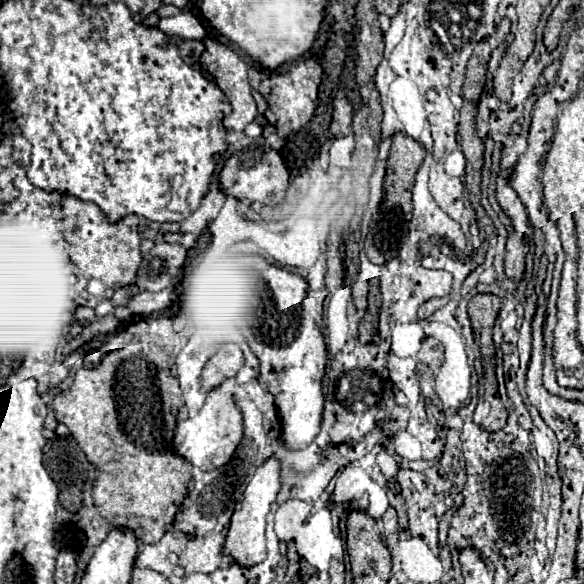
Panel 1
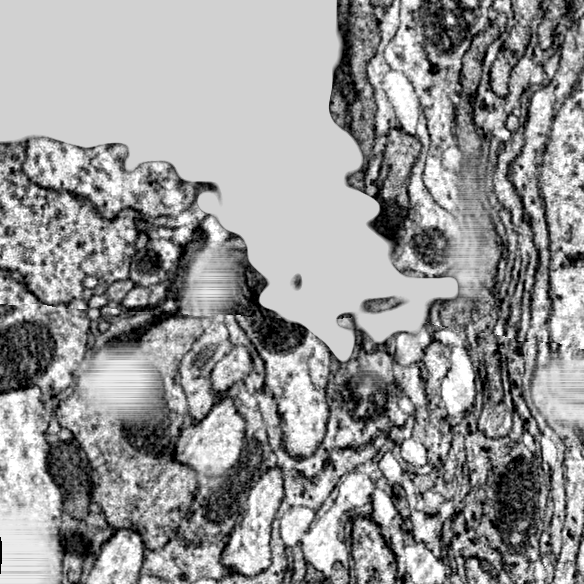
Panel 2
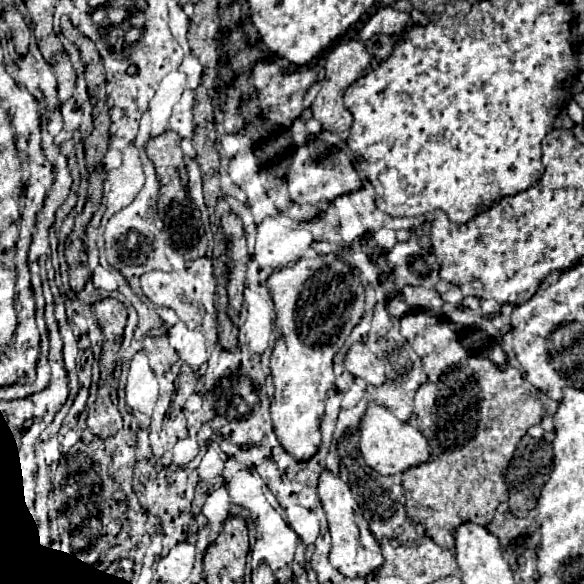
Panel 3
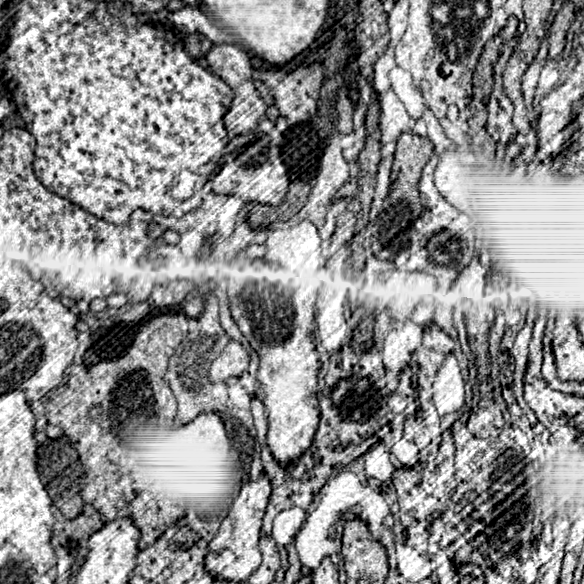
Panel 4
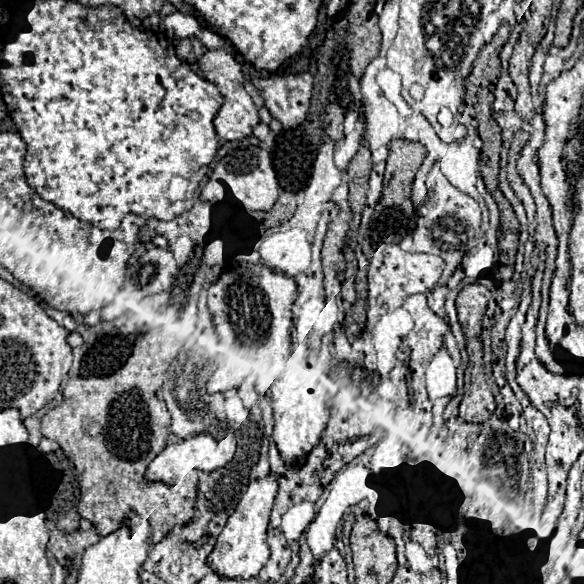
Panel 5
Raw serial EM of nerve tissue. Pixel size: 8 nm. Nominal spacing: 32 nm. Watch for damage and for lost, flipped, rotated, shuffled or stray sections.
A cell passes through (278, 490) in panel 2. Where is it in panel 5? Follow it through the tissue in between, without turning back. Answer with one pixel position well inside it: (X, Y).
(242, 550)

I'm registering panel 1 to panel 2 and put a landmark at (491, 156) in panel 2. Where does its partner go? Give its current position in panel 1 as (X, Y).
(496, 162)

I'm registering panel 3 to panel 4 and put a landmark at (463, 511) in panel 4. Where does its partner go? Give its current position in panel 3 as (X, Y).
(127, 510)

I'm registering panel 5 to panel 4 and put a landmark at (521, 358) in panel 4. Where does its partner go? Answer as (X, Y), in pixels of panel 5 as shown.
(513, 343)

